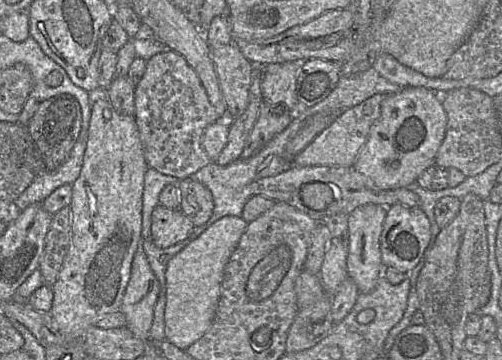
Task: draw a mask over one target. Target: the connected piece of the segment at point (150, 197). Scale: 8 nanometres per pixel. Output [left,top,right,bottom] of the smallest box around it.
[141,168,178,242]

